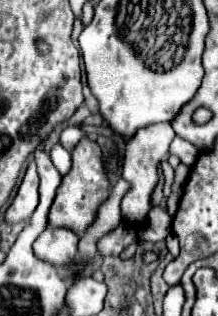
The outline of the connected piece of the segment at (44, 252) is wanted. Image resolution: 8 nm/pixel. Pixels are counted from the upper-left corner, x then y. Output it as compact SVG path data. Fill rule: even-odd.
M47 227L37 241L33 243L33 251L39 259L57 265L63 271L75 257L77 257L77 243L79 237L65 227Z

